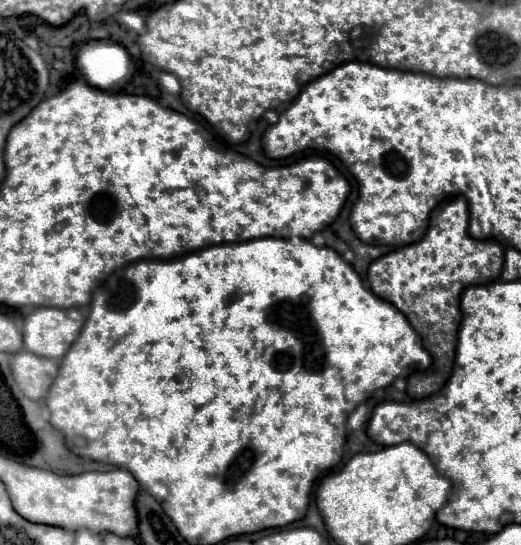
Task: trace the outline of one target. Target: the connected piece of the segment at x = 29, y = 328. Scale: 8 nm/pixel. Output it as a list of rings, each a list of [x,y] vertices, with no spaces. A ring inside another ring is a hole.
[[[37,307],[23,319],[25,349],[47,359],[63,359],[83,329],[85,315],[79,309]]]

